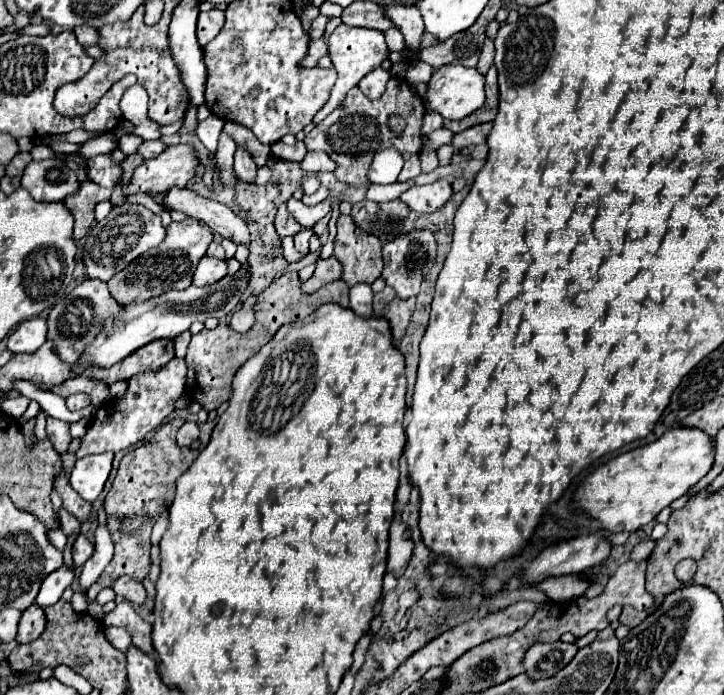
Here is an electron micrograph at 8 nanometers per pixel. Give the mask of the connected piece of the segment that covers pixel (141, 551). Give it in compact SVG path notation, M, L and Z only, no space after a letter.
M174 418L162 425L149 442L133 448L127 452L119 464L117 476L113 480L113 486L105 498L105 512L107 512L107 528L111 532L111 538L115 542L115 556L111 564L105 568L103 576L87 590L87 598L95 600L95 596L103 590L113 586L115 580L121 576L129 576L137 582L145 580L151 570L151 530L153 524L159 520L159 516L171 508L171 502L175 498L175 482L177 478L195 462L199 456L197 450L171 446L171 440L176 441L176 433L185 423L181 418Z

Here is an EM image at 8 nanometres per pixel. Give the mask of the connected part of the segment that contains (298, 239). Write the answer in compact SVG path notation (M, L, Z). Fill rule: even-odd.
M301 230L301 232L297 232L297 236L295 236L295 250L297 252L301 252L301 254L305 254L305 252L309 252L309 238L311 238L311 230Z

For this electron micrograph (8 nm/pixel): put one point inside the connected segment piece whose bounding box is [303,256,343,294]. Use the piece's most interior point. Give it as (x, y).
(325, 270)

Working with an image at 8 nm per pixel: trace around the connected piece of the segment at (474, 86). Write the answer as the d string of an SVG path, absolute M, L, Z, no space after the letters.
M461 64L441 66L429 80L429 90L425 94L427 110L439 112L445 120L459 120L479 110L485 104L485 76L477 68L467 68Z

